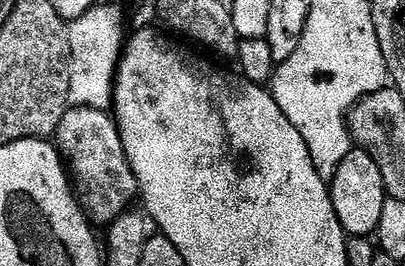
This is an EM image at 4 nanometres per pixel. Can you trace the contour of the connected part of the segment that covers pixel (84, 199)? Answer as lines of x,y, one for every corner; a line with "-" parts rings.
78,107
65,111
54,136
54,146
60,152
64,166
74,184
74,194
84,208
84,214
93,224
107,225
133,206
132,198
138,195
136,178
128,158
124,156
124,146
120,141
120,129
116,120
107,111
95,111
89,107

